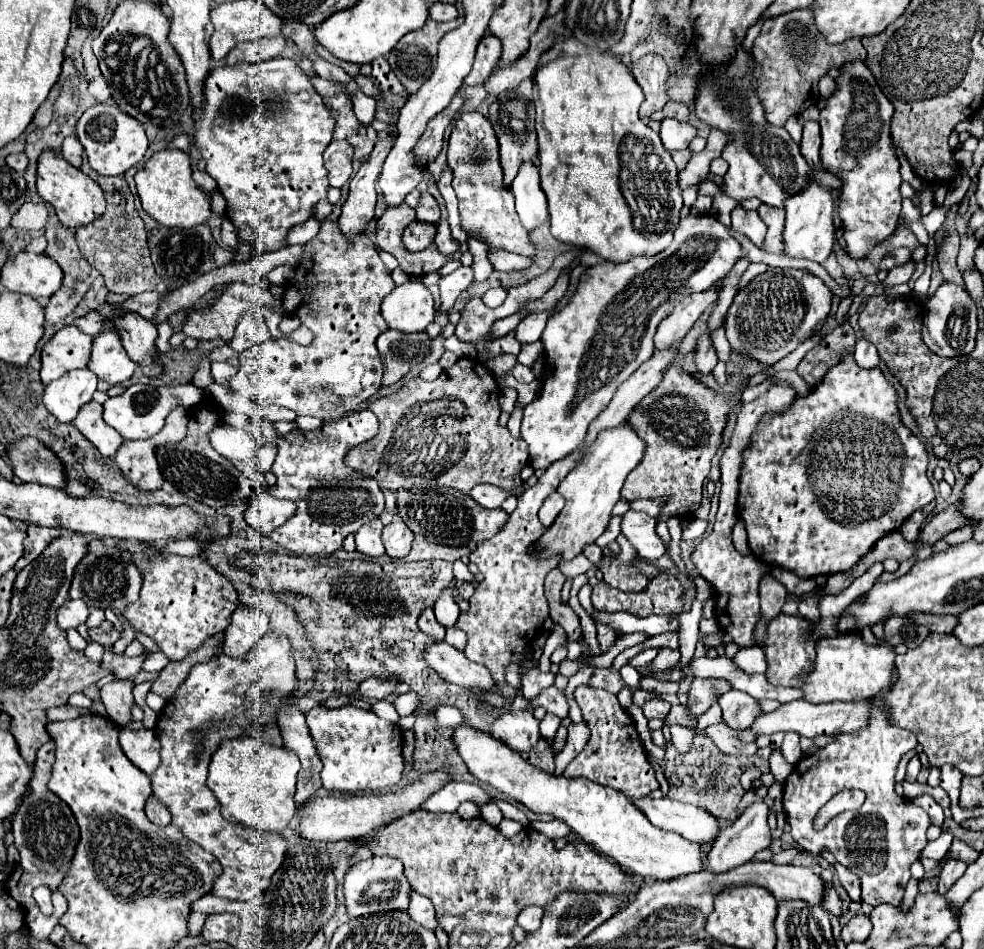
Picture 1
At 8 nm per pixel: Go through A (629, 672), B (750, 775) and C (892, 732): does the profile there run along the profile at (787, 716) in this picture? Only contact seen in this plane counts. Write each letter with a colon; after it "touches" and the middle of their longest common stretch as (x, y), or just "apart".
A: apart
B: apart
C: touches (858, 728)

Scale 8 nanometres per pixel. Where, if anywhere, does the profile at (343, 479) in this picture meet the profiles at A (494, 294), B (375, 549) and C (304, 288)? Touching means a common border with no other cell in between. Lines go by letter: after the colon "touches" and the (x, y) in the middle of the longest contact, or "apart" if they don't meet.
A: apart
B: touches (366, 524)
C: touches (345, 415)

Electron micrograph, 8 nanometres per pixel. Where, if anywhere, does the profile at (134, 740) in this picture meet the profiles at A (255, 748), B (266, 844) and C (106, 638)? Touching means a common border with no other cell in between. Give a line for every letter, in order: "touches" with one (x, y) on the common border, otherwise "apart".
A: apart
B: touches (159, 752)
C: apart

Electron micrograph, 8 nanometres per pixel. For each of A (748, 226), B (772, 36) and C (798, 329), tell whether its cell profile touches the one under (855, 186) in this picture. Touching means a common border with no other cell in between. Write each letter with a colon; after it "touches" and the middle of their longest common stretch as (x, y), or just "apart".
A: apart
B: touches (851, 60)
C: apart

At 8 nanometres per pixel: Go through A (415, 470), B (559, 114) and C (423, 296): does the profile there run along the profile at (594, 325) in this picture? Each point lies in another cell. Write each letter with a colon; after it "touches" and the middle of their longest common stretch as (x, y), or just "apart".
A: touches (526, 447)
B: touches (648, 255)
C: apart

